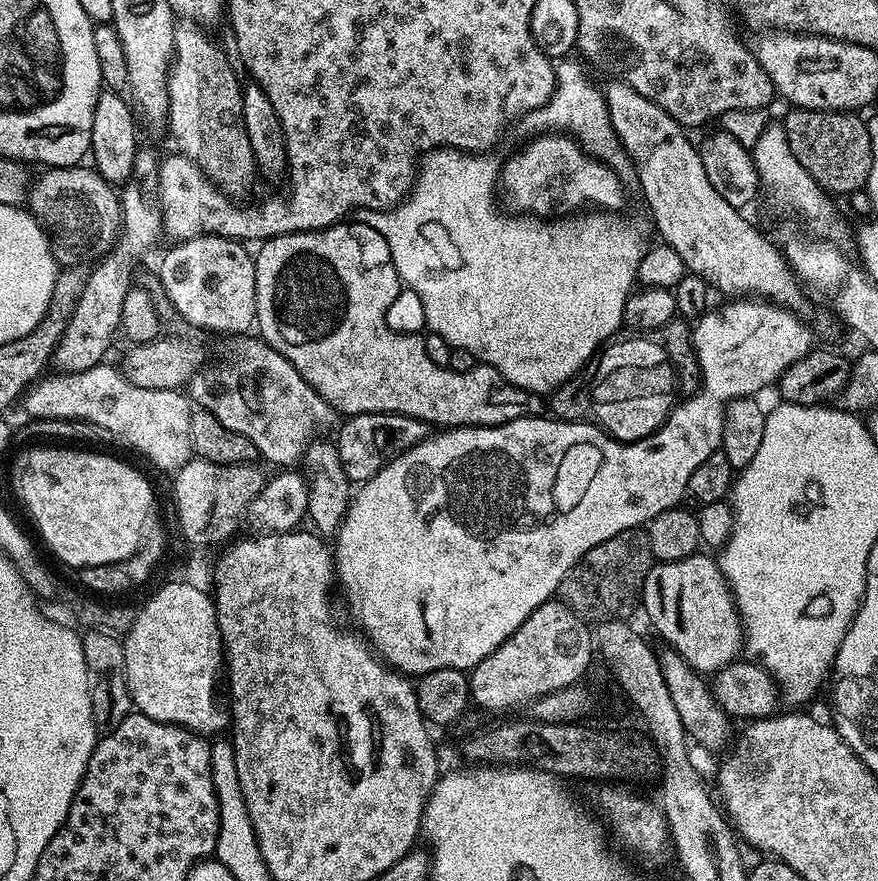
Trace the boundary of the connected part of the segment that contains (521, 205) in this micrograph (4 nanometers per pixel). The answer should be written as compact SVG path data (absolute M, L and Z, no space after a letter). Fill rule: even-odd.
M552 130L540 134L537 140L532 140L521 152L516 152L509 158L498 172L498 188L504 191L504 200L511 211L516 214L527 214L532 218L568 218L579 208L589 204L592 210L608 210L604 208L620 208L624 204L624 184L614 169L608 168L605 161L585 152L579 139L568 134Z

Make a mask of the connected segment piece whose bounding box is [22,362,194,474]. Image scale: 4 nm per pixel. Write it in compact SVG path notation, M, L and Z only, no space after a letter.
M108 362L94 365L90 370L81 372L57 371L56 376L51 374L35 381L25 391L22 405L36 420L85 420L112 436L117 436L128 448L141 452L156 468L168 474L174 474L181 466L193 459L192 443L190 442L190 418L194 408L189 397L183 391L171 388L170 390L146 390L142 386L134 386L128 381L119 367L111 368Z

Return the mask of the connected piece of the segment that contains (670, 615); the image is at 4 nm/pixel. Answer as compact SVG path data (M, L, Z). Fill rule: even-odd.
M697 554L690 558L682 558L678 562L656 562L648 571L642 593L642 612L648 615L656 632L665 640L671 651L677 652L694 671L701 674L716 674L728 664L735 661L742 652L746 635L742 627L740 611L736 599L732 596L732 585L724 577L724 571L715 559L705 554Z

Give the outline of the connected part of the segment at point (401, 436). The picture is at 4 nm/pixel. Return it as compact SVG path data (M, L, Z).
M363 412L357 416L347 417L339 425L339 432L340 437L335 437L334 443L342 466L349 480L363 482L376 476L378 470L382 470L396 456L427 440L430 428L423 420L403 416L397 412Z

